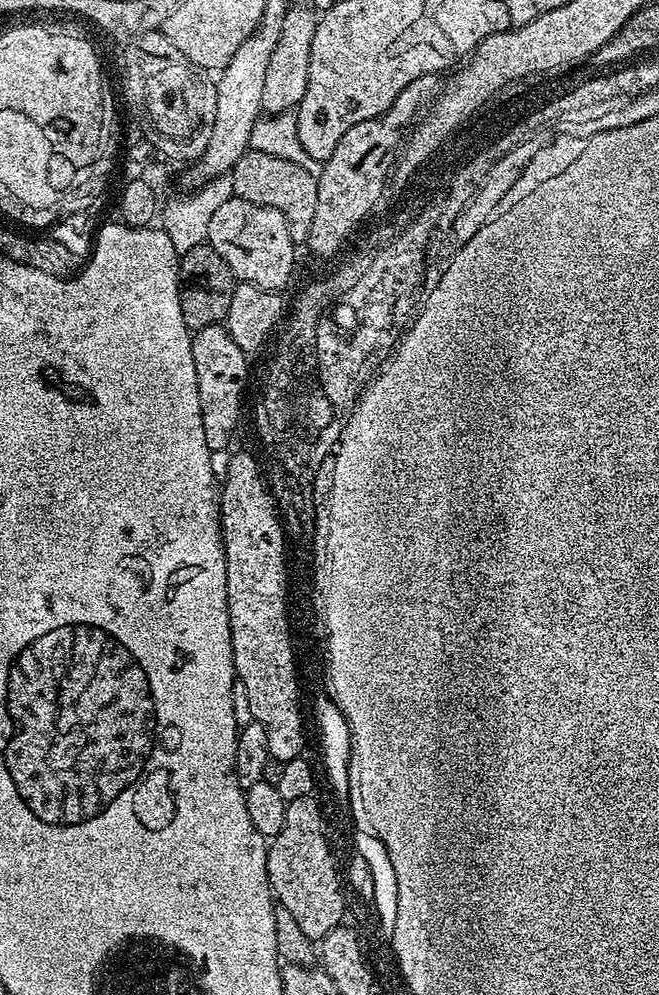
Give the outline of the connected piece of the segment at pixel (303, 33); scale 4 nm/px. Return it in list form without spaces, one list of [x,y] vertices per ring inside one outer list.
[[[293,3],[288,9],[286,18],[282,18],[282,34],[278,34],[278,42],[270,54],[270,63],[266,65],[266,78],[262,81],[261,113],[275,114],[291,112],[299,108],[302,98],[306,94],[306,82],[310,78],[310,46],[314,42],[314,30],[318,16],[311,7]]]

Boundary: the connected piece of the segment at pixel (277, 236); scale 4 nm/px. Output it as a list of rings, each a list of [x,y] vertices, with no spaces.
[[[237,196],[222,202],[222,206],[214,210],[206,243],[222,254],[222,262],[230,266],[237,281],[268,291],[278,291],[282,283],[288,283],[291,256],[298,250],[298,245],[290,238],[286,218],[282,218],[278,210],[246,202]]]

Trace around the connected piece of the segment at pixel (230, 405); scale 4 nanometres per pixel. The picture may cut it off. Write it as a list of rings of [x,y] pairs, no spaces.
[[[224,324],[195,329],[192,337],[194,374],[198,374],[198,398],[202,406],[202,430],[206,430],[206,446],[212,451],[229,447],[236,427],[242,421],[240,386],[245,376],[245,358],[238,342],[230,338]]]

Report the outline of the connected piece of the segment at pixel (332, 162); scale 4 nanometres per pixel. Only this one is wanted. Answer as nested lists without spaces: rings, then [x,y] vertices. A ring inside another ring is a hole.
[[[435,76],[414,78],[401,88],[382,115],[369,116],[366,122],[350,126],[350,130],[346,130],[346,134],[338,138],[334,154],[323,161],[320,169],[324,177],[318,189],[318,202],[314,205],[314,222],[310,222],[313,251],[332,252],[340,244],[340,240],[344,239],[344,233],[348,232],[352,224],[364,215],[372,200],[376,199],[382,181],[382,166],[378,166],[382,154],[396,142],[400,125],[411,119],[412,112],[423,104],[432,91],[435,91]]]

